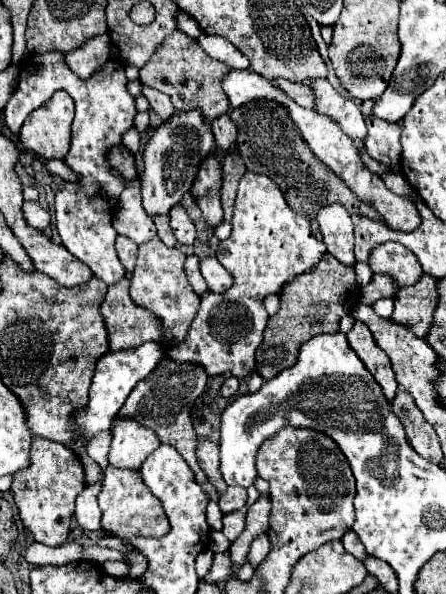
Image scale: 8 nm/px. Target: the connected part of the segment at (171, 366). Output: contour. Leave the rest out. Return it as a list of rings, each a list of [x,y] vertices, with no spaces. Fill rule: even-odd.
[[[164,356],[160,360],[160,364],[152,370],[152,374],[146,376],[142,382],[138,382],[136,388],[130,392],[130,396],[126,398],[126,404],[118,412],[118,418],[128,418],[128,420],[140,422],[142,426],[154,430],[162,444],[170,444],[182,454],[182,458],[188,462],[188,466],[196,474],[196,480],[210,494],[210,504],[208,504],[208,524],[210,524],[210,528],[222,530],[222,512],[218,508],[218,492],[208,482],[206,474],[202,472],[202,468],[196,462],[196,456],[194,456],[196,432],[194,432],[192,420],[190,420],[190,410],[194,406],[194,400],[202,394],[202,390],[206,386],[206,380],[208,380],[208,374],[204,374],[202,366],[198,366],[198,364],[178,364],[178,362],[170,360],[168,356]]]

